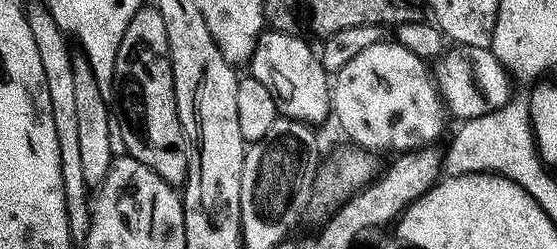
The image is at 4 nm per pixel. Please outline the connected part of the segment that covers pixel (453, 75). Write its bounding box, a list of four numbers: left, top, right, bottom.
[434,49,512,122]

